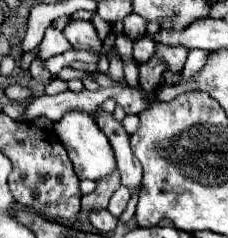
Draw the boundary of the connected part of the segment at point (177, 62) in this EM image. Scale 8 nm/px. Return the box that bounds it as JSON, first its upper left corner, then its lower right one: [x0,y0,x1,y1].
[155,44,187,72]

